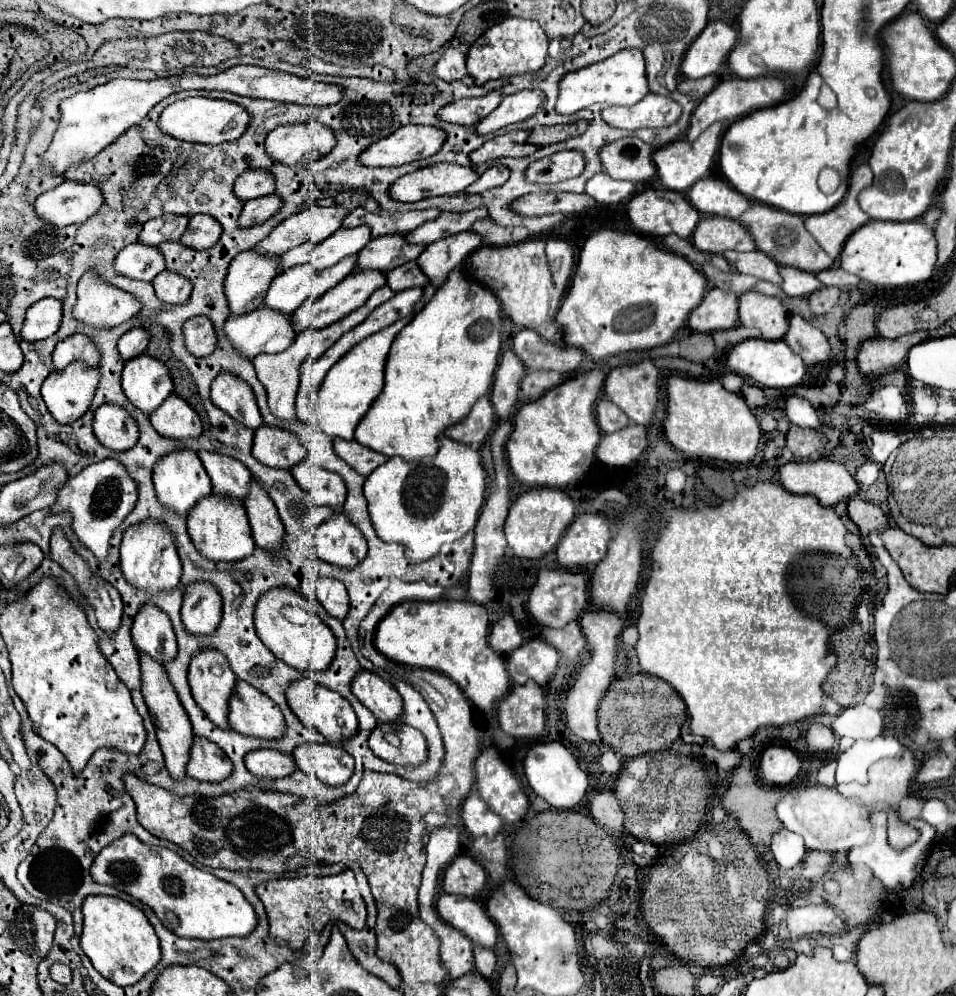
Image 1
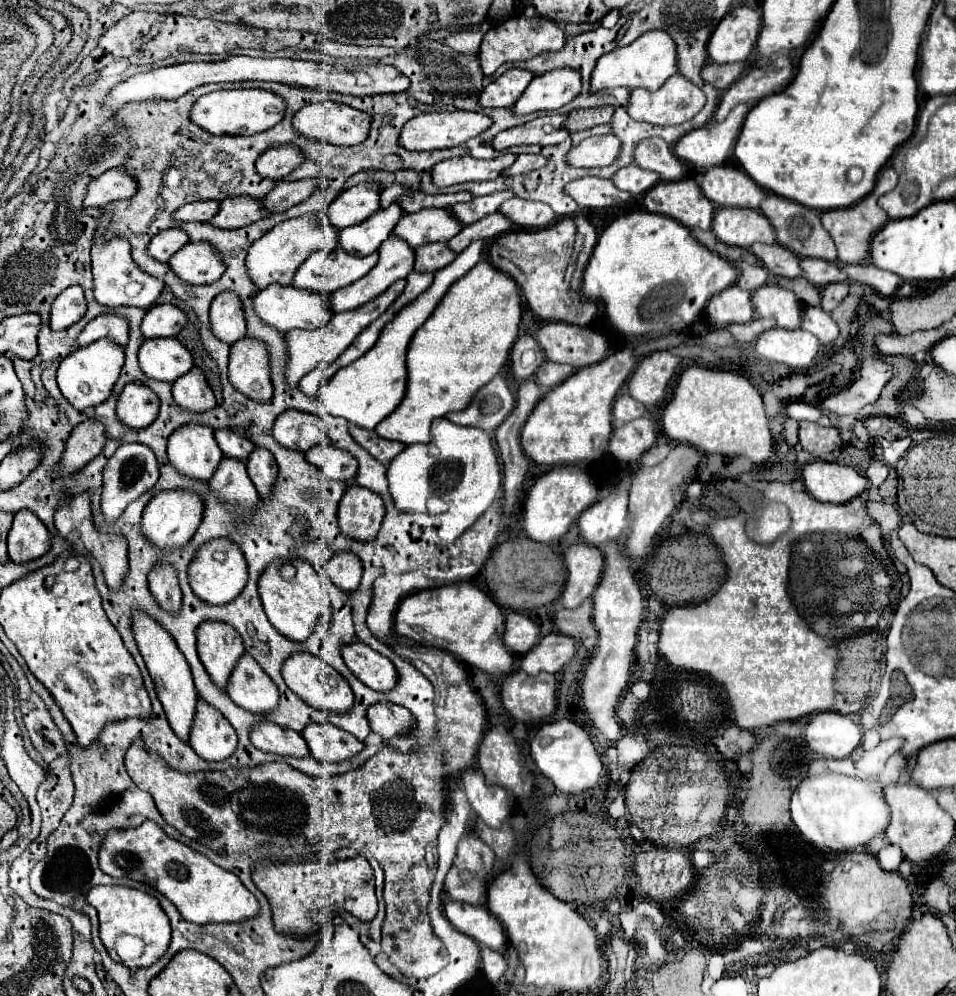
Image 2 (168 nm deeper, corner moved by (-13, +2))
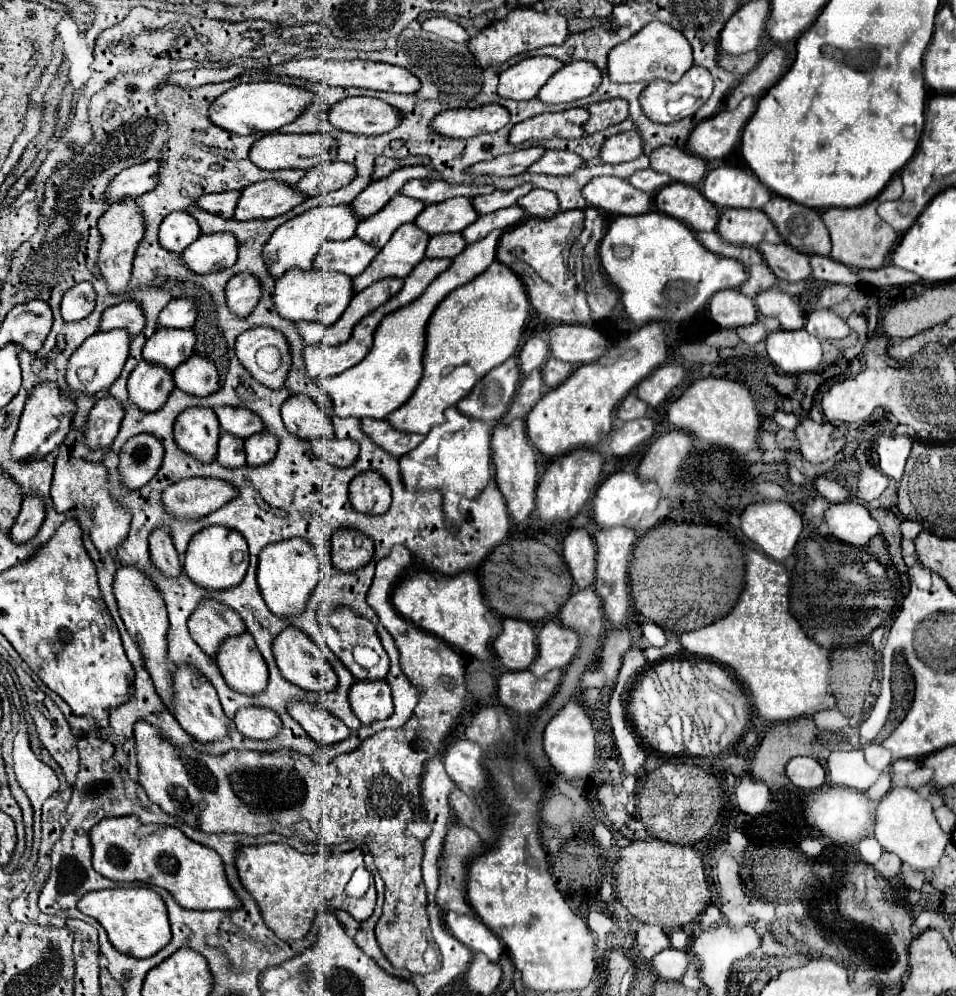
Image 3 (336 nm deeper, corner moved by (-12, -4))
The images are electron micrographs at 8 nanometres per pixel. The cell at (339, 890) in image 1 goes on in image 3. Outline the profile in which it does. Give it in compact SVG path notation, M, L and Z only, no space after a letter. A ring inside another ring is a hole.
M262 844L240 850L236 868L244 882L244 888L254 896L260 906L266 926L280 940L302 940L318 912L328 908L346 910L354 920L364 922L372 916L376 904L376 888L370 886L364 898L348 898L344 886L352 878L354 870L364 864L360 848L352 852L326 852L326 854L300 854L286 844Z

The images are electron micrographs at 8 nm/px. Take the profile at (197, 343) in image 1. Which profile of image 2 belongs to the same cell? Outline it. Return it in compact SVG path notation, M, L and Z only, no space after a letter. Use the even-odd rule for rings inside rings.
M221 292L211 302L211 328L215 336L227 344L233 344L247 334L243 304L235 292Z

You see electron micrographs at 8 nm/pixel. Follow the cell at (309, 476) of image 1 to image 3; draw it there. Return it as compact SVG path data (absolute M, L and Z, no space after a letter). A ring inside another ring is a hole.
M318 440L312 444L312 450L318 458L326 460L334 468L348 468L358 456L358 446L352 440Z

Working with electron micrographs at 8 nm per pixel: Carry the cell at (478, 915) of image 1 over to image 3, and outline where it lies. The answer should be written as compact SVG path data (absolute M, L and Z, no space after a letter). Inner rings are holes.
M448 912L446 914L446 926L472 952L482 952L492 962L500 960L500 956L502 956L502 944L494 936L494 932L488 926L484 926L484 922L478 916Z

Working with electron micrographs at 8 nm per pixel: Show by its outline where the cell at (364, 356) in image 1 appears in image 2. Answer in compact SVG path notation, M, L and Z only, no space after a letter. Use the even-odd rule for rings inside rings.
M477 240L469 244L451 264L447 264L441 272L435 274L435 280L429 286L429 290L425 290L419 298L415 298L409 306L405 306L391 322L385 324L385 328L379 334L379 340L367 354L363 354L349 366L341 368L335 376L331 376L321 384L319 398L331 416L341 416L355 426L373 430L385 416L389 416L399 406L407 388L405 358L407 358L407 346L413 334L431 316L431 312L435 310L443 294L447 292L447 288L453 282L457 282L461 276L465 276L481 260L483 246L485 246L485 240Z

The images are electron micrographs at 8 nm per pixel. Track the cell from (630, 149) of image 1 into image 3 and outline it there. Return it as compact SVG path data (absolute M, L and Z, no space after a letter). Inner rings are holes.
M660 146L650 154L650 168L668 174L674 182L698 184L706 174L706 160L688 154L684 148Z

